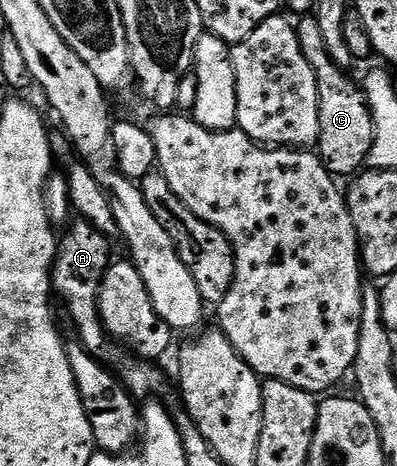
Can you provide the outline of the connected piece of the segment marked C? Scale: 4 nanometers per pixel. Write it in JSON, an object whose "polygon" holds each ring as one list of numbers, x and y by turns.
{"polygon":[[302,17,295,27,299,44,302,46,303,56,309,61,317,81,319,136,315,143,315,153,330,174,334,176,340,176,340,174,356,175,366,165,373,143,373,121,371,120,369,105,365,102,362,87,358,83,356,86,345,75,348,73,344,69,338,68,330,62,329,53,325,51,323,36,319,32,316,17]]}

